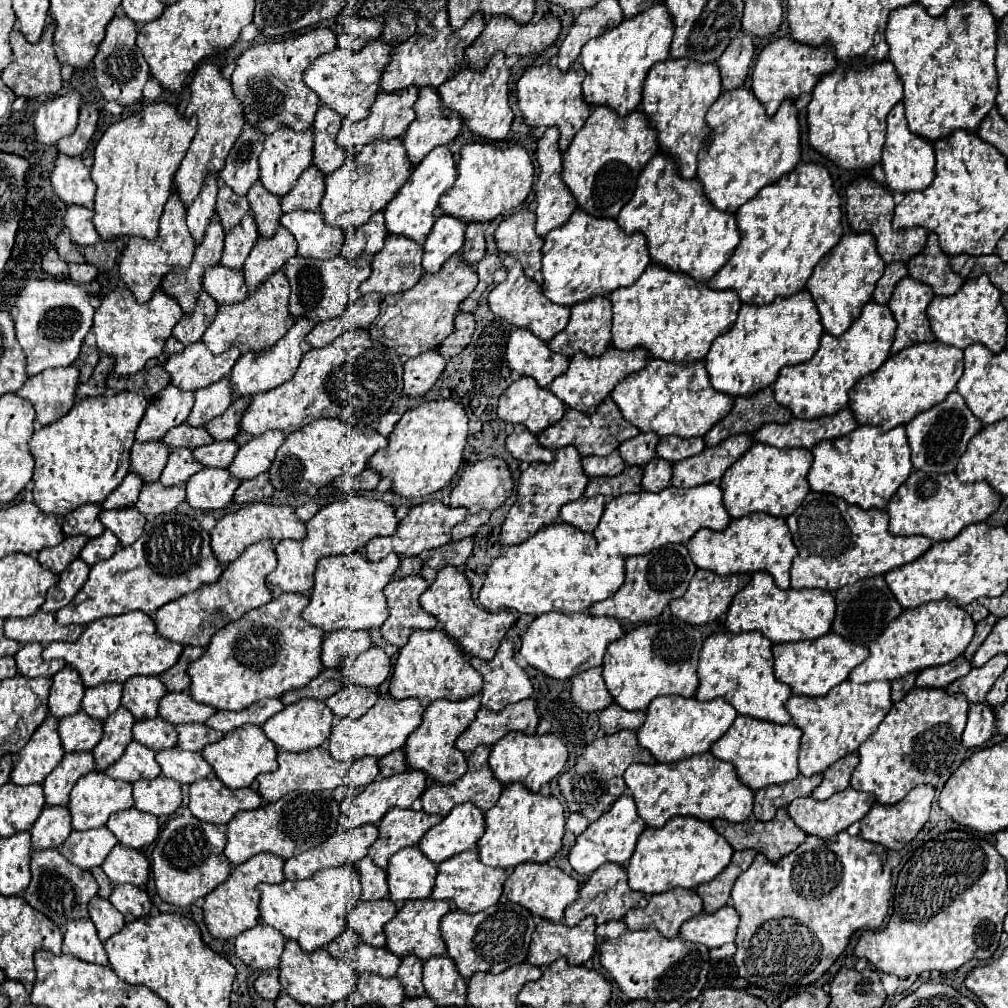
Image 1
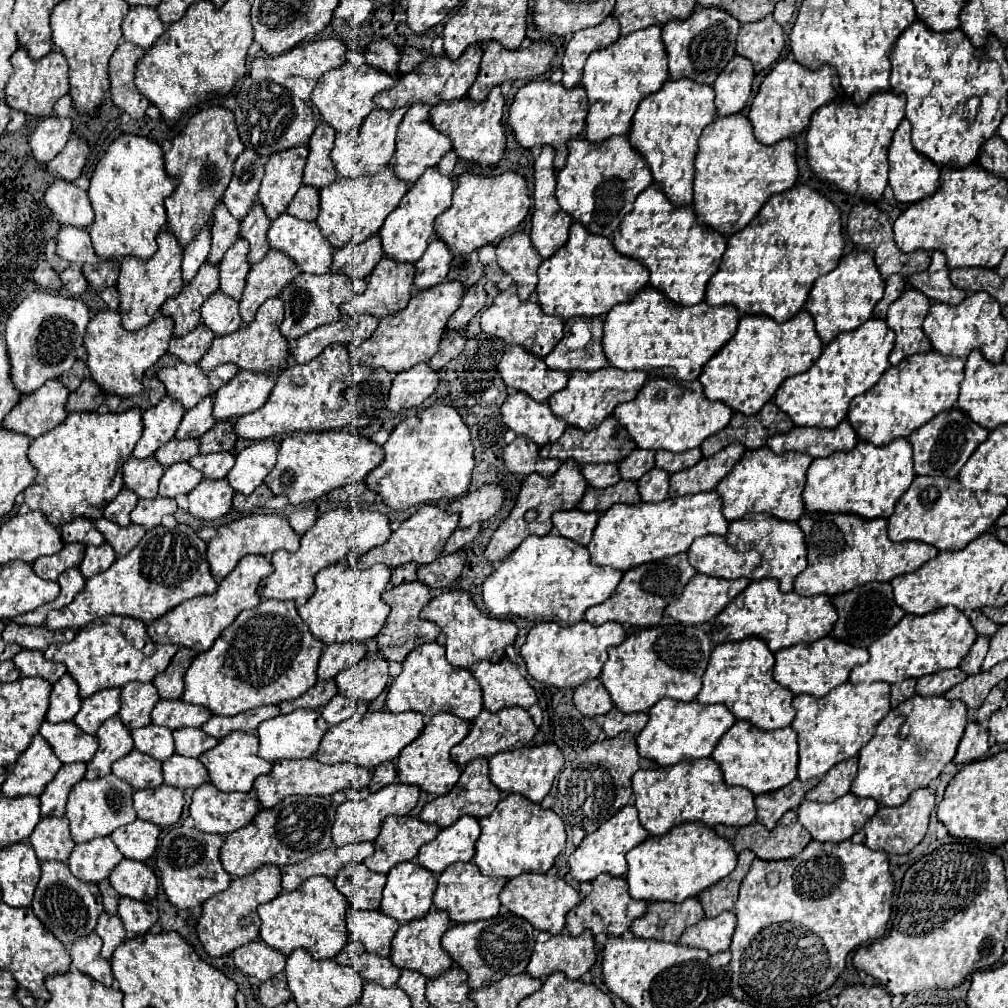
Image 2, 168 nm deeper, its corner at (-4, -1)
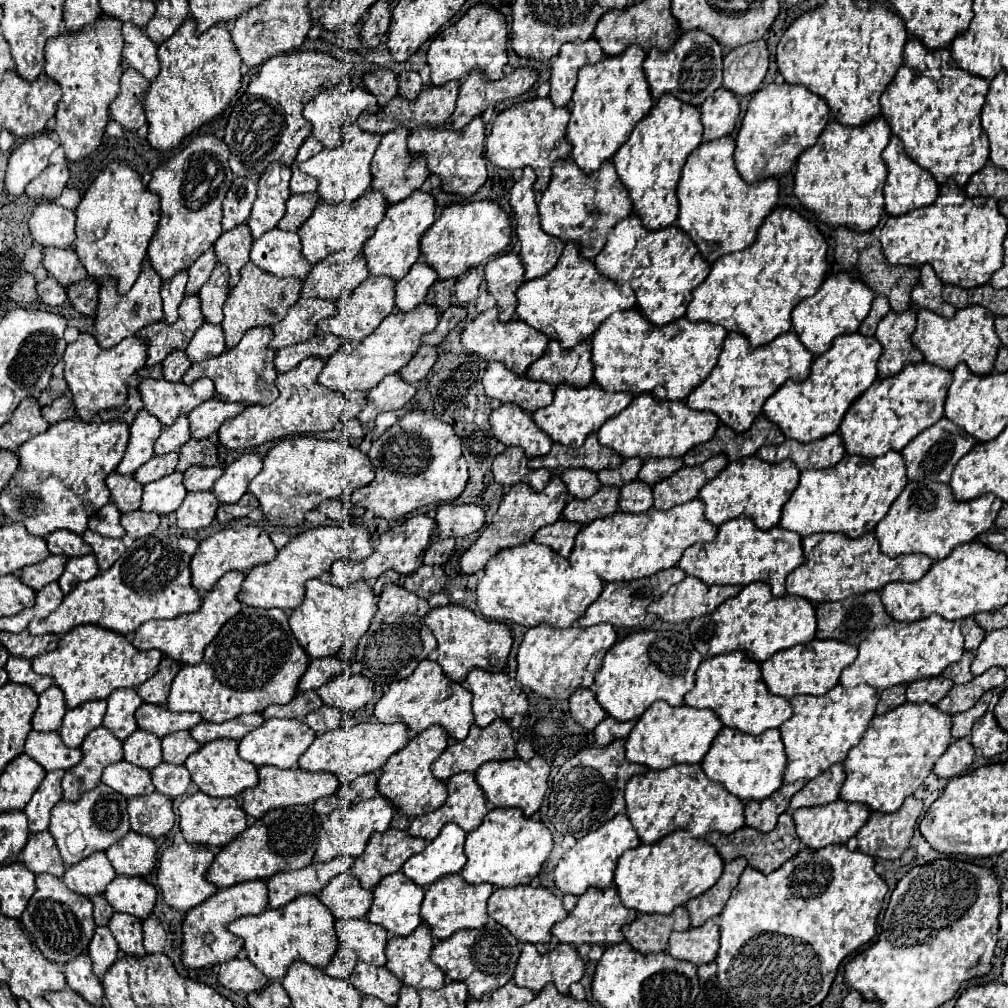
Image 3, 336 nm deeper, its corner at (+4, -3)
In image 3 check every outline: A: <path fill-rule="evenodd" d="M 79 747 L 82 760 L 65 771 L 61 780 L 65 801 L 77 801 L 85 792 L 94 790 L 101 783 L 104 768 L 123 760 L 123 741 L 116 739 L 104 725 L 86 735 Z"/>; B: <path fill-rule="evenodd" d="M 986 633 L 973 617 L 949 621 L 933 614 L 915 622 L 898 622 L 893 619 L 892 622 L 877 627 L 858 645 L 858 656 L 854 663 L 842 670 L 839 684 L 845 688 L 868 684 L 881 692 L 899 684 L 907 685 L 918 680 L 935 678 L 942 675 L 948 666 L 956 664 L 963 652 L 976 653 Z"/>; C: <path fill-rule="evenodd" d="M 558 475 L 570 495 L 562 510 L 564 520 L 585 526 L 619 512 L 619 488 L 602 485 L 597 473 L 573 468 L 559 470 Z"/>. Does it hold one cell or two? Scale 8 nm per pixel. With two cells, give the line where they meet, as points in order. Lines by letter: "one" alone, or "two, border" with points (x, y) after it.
A: one
B: two, border (959, 621), (958, 625), (963, 639), (964, 651)
C: two, border (602, 485), (585, 499), (570, 498)

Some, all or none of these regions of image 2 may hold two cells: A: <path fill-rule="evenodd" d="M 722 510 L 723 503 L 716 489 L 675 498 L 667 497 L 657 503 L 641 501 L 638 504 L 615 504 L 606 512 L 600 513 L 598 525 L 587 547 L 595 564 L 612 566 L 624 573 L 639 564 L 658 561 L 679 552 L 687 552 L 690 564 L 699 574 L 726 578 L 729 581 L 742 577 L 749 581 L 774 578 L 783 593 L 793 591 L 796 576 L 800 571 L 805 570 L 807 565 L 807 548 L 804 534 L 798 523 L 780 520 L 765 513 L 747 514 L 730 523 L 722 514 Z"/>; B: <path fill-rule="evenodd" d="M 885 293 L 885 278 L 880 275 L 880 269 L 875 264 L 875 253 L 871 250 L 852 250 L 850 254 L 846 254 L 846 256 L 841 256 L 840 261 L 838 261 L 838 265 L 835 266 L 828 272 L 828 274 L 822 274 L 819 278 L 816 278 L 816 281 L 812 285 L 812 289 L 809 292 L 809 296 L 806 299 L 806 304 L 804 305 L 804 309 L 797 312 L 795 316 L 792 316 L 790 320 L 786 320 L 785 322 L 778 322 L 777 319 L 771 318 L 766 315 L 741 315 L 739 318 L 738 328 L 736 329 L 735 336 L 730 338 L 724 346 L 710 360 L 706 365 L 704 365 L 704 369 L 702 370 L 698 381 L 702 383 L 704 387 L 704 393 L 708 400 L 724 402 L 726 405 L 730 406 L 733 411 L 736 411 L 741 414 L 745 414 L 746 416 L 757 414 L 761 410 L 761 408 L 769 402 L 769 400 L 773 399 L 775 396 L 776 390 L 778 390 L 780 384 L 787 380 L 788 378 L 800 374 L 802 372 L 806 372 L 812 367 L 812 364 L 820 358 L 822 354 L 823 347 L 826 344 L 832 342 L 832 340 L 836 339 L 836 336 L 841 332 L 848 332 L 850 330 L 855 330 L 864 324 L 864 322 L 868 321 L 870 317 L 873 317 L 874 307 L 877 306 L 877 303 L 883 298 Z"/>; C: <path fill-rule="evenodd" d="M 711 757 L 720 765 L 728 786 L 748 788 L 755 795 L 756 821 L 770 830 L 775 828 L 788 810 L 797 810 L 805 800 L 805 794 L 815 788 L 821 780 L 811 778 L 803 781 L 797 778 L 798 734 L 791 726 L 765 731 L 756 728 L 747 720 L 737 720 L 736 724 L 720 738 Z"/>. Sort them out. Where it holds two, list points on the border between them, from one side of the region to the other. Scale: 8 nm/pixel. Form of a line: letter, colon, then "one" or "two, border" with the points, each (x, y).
A: two, border (730, 523), (723, 535), (700, 535), (687, 548), (687, 551)
B: two, border (804, 309), (811, 315), (815, 331), (825, 344)
C: two, border (796, 777), (777, 789), (755, 795)

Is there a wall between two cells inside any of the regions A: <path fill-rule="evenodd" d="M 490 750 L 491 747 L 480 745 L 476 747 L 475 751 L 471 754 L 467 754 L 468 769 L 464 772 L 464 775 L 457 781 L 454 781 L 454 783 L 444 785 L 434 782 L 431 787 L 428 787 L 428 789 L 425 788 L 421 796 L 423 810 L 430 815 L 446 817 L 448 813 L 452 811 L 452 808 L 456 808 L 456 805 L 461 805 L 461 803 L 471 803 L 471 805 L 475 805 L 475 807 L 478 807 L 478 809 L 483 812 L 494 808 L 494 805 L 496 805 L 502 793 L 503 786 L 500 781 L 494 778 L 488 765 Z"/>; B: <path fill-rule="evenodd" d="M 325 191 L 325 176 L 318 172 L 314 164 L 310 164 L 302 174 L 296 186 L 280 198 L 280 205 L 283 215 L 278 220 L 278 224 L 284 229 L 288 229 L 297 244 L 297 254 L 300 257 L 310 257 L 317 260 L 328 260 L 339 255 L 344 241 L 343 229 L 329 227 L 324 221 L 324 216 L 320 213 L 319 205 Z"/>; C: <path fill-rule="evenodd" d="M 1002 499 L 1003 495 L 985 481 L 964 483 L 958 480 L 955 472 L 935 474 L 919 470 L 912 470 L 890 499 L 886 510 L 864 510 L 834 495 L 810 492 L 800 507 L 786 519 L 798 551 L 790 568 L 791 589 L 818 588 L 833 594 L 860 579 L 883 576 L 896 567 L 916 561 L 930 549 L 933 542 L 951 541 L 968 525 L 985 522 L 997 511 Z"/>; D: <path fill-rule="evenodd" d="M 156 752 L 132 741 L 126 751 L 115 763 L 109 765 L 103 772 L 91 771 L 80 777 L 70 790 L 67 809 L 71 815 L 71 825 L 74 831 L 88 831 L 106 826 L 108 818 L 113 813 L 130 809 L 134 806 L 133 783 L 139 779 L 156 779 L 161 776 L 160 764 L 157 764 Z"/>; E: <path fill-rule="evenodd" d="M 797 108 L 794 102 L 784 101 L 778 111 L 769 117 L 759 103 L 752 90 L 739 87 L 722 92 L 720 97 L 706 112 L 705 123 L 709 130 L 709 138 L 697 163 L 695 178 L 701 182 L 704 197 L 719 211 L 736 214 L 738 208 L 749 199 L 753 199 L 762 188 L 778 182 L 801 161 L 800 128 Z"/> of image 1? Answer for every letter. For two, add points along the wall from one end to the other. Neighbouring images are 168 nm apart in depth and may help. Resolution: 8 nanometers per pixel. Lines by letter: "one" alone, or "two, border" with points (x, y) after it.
A: one
B: two, border (318, 210), (299, 209), (283, 214)
C: two, border (886, 510), (888, 529), (893, 534), (903, 536), (921, 534), (932, 542)
D: two, border (102, 772), (113, 778), (120, 778), (132, 783)
E: one

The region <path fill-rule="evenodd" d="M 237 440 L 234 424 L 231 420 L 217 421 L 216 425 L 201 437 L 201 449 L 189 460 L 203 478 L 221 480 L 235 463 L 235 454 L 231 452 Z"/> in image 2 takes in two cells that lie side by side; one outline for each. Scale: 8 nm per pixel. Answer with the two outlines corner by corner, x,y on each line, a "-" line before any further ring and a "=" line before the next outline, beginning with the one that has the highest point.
231,420
217,421
216,425
201,437
199,453
231,451
237,440
234,424
=
231,451
213,452
208,454
196,454
189,460
189,463
196,470
200,470
203,478
221,480
235,463
235,454

